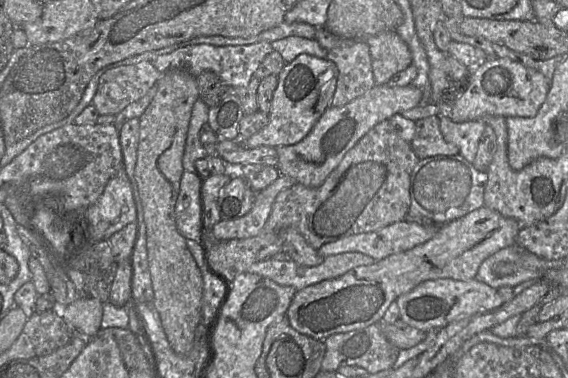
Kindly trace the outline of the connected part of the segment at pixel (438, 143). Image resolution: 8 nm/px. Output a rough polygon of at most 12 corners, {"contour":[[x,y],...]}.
{"contour":[[438,116],[415,124],[411,146],[419,159],[459,154],[444,139]]}

